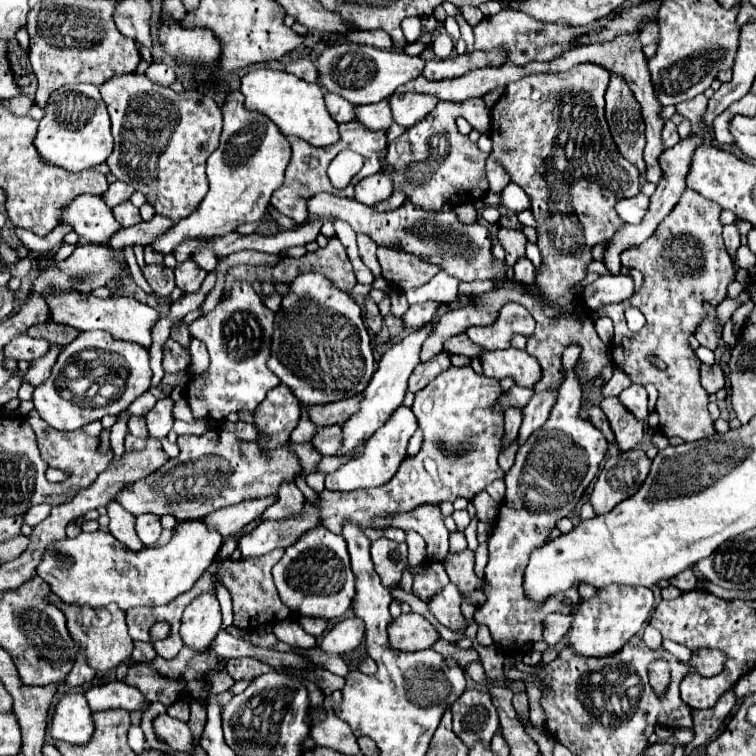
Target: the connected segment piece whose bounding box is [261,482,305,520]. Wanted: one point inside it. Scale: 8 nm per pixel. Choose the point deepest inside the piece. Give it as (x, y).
(290, 502)

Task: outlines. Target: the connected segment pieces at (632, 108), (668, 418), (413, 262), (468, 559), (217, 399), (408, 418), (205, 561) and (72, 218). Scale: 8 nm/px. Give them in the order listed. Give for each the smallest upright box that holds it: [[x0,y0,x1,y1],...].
[[605,74,645,174],[605,190,735,442],[379,248,439,292],[445,550,485,608],[185,282,279,422],[325,406,417,490],[35,520,223,610],[63,196,121,244]]

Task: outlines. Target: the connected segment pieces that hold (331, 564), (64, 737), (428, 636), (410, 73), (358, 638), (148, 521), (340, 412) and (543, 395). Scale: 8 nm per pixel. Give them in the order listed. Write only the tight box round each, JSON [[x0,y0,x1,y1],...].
[[273,526,353,620],[51,692,93,746],[389,614,439,652],[317,44,425,106],[321,618,365,654],[135,514,161,546],[309,394,361,426],[519,390,557,444]]

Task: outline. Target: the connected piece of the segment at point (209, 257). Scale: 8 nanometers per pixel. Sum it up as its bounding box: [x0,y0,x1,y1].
[193,250,217,272]

